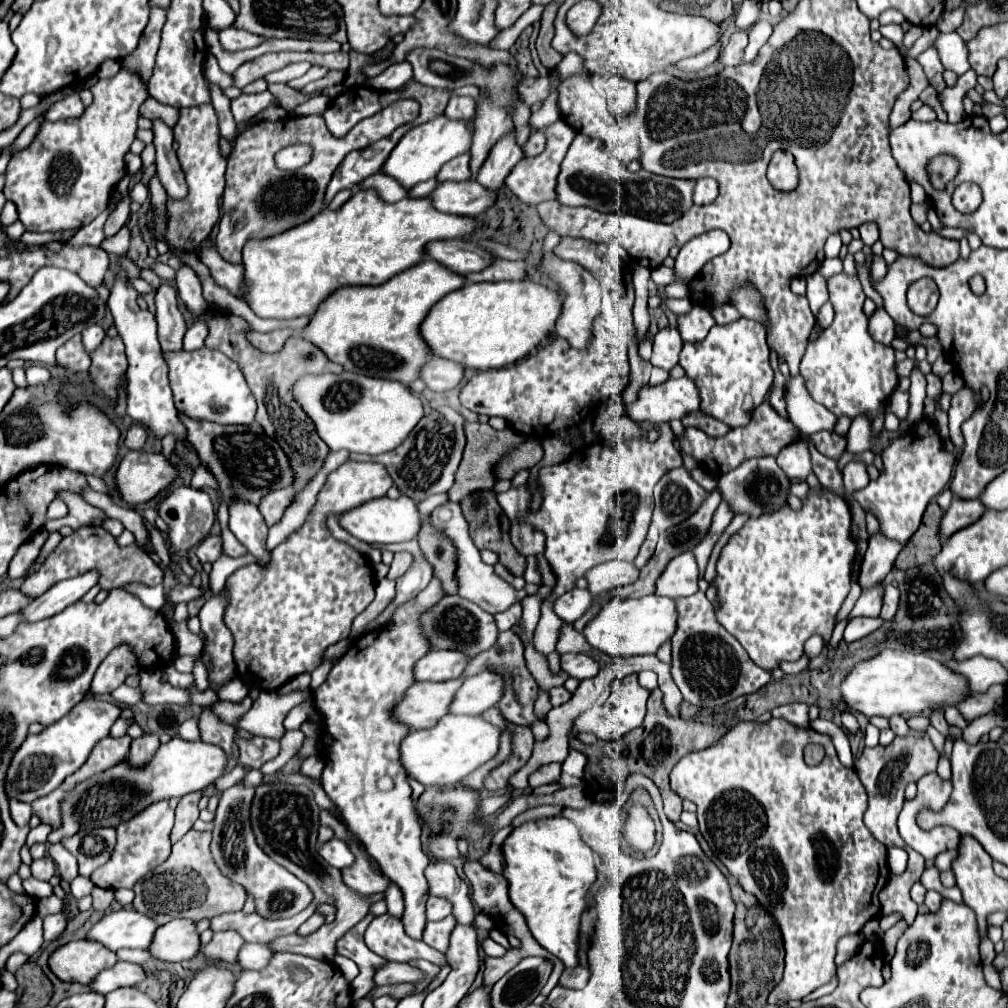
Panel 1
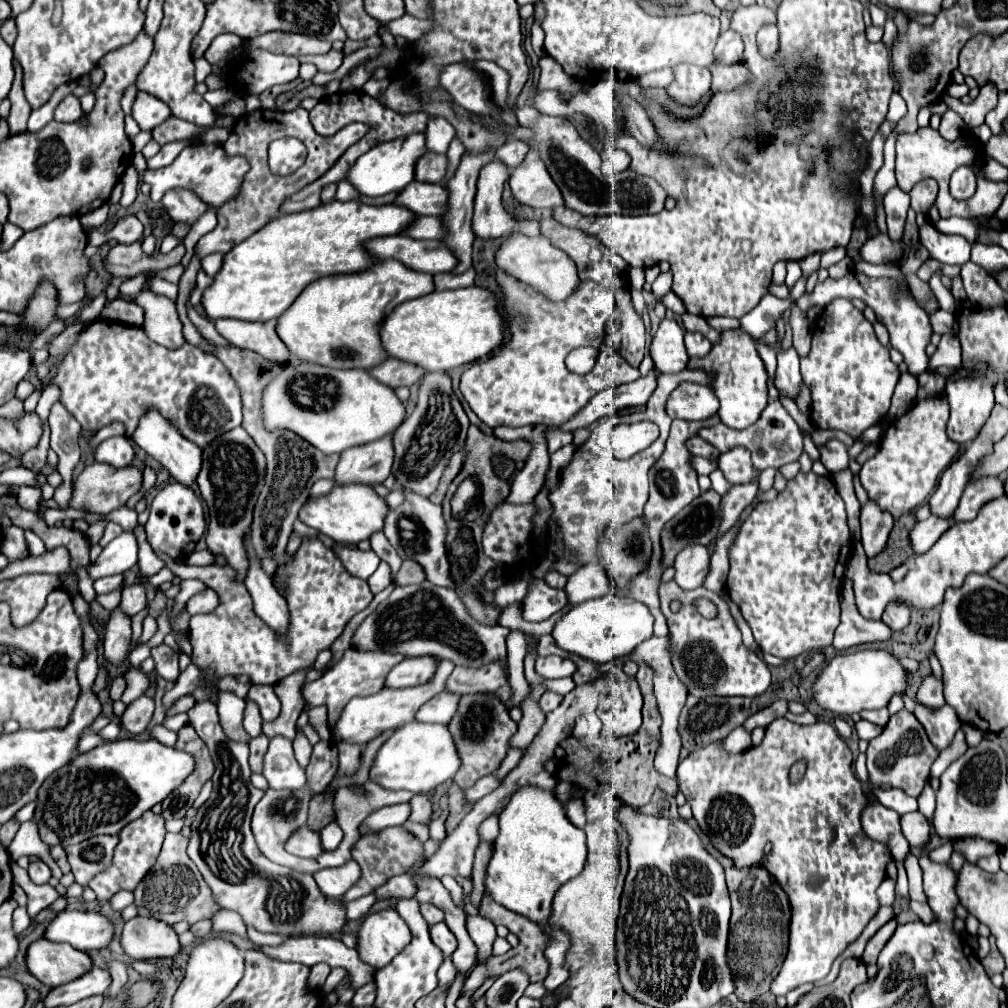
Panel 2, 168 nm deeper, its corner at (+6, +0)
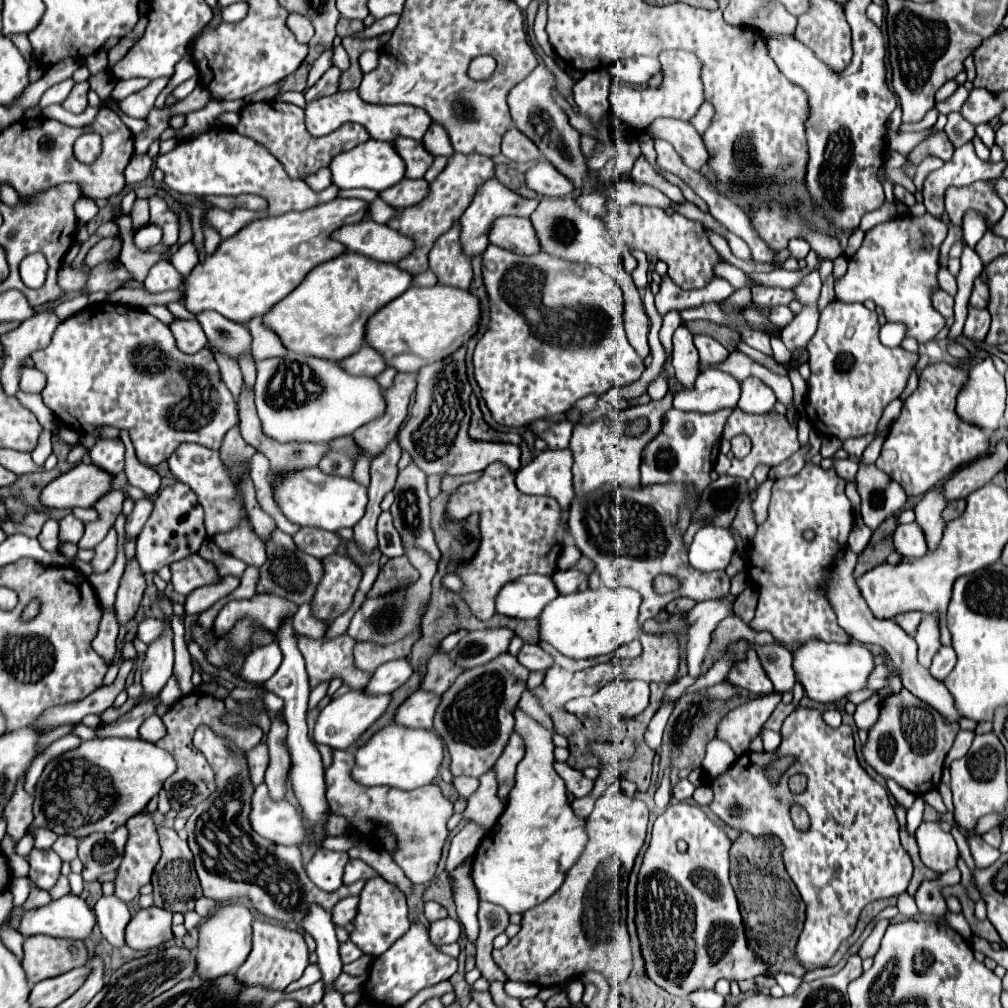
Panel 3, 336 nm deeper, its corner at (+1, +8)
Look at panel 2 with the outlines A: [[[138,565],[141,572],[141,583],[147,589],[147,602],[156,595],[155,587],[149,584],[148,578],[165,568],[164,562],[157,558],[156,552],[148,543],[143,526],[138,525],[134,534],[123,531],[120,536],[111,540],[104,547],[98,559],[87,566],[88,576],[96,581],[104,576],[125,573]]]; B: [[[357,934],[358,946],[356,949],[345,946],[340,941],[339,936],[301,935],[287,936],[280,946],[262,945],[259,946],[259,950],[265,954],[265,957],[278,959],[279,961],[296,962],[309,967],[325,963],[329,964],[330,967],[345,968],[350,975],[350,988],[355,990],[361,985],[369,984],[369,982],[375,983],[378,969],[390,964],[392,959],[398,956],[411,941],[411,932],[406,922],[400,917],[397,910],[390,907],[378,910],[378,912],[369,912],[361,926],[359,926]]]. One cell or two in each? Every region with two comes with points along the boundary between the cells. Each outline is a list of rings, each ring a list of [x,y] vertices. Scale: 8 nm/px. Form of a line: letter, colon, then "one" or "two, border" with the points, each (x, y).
A: two, border (134, 533), (138, 545), (137, 563)
B: two, border (356, 949), (364, 961), (377, 969)

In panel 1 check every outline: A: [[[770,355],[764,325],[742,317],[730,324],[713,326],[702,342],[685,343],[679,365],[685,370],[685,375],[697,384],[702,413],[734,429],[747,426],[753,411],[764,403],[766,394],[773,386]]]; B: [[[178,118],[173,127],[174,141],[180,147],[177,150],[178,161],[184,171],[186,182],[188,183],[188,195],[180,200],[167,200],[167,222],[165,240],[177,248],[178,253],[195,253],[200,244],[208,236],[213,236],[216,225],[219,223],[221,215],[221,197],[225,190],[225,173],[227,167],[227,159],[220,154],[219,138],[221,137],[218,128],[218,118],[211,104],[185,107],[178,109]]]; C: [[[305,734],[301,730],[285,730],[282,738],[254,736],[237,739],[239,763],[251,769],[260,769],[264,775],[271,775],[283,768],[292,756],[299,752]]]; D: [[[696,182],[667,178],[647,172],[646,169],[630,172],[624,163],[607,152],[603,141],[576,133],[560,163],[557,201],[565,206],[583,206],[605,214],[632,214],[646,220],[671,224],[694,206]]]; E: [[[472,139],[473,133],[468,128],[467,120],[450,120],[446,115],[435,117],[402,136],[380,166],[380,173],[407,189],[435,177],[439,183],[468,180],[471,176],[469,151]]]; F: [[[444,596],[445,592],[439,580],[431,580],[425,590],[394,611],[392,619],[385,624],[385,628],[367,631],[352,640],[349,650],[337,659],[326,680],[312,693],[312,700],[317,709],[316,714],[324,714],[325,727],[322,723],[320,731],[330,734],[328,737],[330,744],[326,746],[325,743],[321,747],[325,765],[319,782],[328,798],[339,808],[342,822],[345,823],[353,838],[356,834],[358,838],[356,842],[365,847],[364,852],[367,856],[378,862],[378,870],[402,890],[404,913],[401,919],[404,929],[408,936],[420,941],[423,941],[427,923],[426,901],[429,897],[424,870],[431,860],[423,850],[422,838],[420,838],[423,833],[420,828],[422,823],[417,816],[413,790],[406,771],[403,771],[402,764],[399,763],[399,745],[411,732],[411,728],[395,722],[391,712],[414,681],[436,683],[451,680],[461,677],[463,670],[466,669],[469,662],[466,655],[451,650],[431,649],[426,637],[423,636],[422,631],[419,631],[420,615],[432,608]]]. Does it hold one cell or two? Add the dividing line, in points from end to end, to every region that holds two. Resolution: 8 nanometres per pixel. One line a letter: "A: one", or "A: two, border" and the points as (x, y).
A: one
B: one
C: two, border (279, 739), (278, 753), (259, 768)
D: one
E: two, border (468, 153), (465, 152), (454, 156), (437, 171), (436, 177)
F: two, border (430, 648), (413, 666), (414, 680)

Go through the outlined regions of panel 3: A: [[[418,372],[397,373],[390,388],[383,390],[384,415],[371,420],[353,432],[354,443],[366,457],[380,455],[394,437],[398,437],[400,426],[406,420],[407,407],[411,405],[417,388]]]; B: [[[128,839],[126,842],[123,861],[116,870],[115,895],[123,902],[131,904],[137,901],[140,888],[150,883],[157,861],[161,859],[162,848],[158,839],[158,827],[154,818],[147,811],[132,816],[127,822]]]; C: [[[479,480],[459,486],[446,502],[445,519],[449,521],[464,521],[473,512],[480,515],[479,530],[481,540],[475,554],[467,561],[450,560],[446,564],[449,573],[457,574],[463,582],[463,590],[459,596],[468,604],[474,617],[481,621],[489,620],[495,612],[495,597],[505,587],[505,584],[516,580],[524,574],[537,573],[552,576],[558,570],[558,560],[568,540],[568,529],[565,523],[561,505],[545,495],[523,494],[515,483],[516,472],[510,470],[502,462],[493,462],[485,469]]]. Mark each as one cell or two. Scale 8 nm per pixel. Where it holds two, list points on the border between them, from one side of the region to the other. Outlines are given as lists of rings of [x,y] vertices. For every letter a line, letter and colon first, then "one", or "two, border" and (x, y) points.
A: one
B: one
C: one

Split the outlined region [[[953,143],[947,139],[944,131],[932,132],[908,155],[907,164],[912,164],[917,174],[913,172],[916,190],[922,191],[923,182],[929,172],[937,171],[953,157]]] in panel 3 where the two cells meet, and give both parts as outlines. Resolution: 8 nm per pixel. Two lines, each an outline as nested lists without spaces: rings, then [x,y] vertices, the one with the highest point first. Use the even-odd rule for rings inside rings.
[[[944,131],[932,132],[926,136],[922,142],[908,155],[907,164],[912,164],[911,167],[919,165],[924,160],[925,156],[932,155],[937,156],[938,159],[947,162],[953,157],[953,151],[955,151],[953,143],[947,139]]]
[[[927,155],[924,160],[921,161],[919,165],[914,167],[914,170],[917,170],[917,174],[913,172],[914,184],[916,186],[916,190],[922,191],[923,182],[925,181],[925,177],[929,174],[929,172],[937,171],[938,168],[943,166],[944,161],[938,159],[937,156]]]

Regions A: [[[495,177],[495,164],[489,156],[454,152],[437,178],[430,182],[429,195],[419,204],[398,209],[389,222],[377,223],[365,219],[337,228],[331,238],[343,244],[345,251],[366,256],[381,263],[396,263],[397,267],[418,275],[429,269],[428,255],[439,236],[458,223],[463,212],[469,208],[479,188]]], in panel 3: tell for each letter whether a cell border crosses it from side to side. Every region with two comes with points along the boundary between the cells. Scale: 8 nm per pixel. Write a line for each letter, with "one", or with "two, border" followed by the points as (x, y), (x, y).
A: two, border (385, 225), (412, 241), (412, 250), (396, 263)

